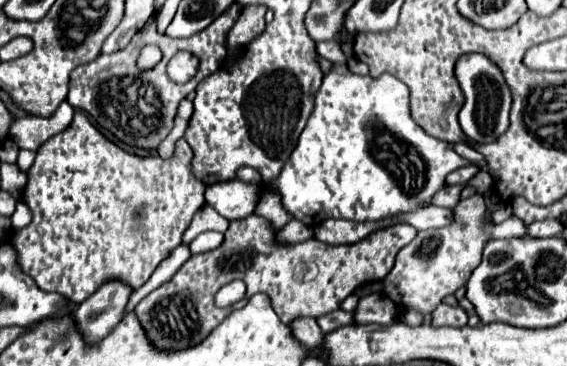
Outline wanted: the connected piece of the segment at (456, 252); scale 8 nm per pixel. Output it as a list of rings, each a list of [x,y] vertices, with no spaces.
[[[480,195],[460,199],[456,207],[452,207],[452,223],[442,229],[420,231],[414,241],[404,247],[398,257],[394,269],[388,273],[384,283],[384,293],[402,309],[414,307],[422,315],[436,309],[442,303],[442,297],[452,295],[458,287],[464,287],[472,269],[480,265],[484,245],[492,239],[500,237],[522,237],[524,223],[518,217],[510,217],[502,223],[494,223],[486,219],[486,205]]]

